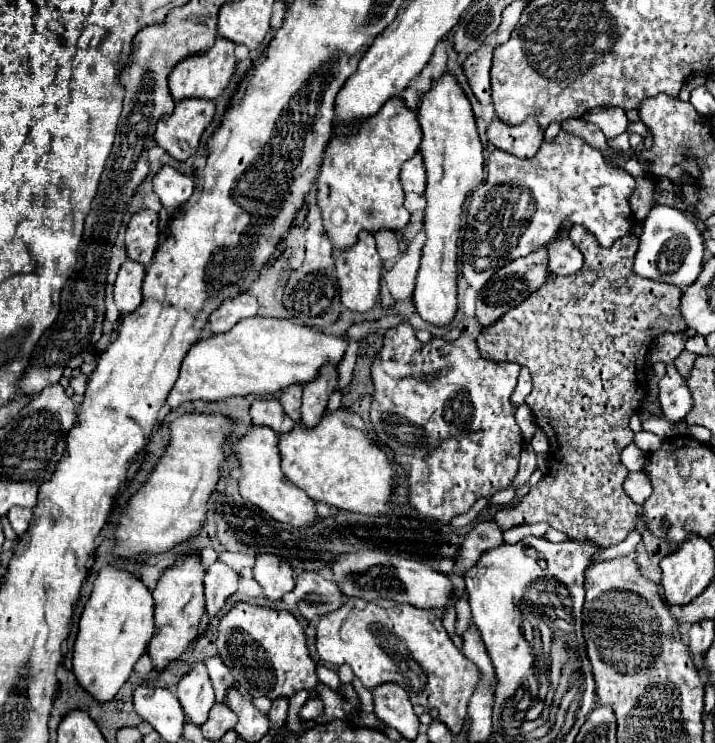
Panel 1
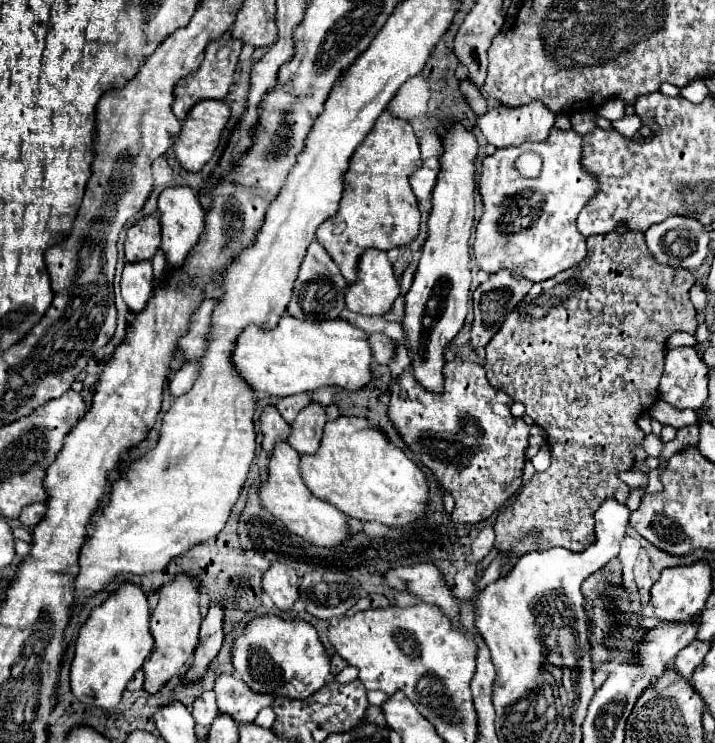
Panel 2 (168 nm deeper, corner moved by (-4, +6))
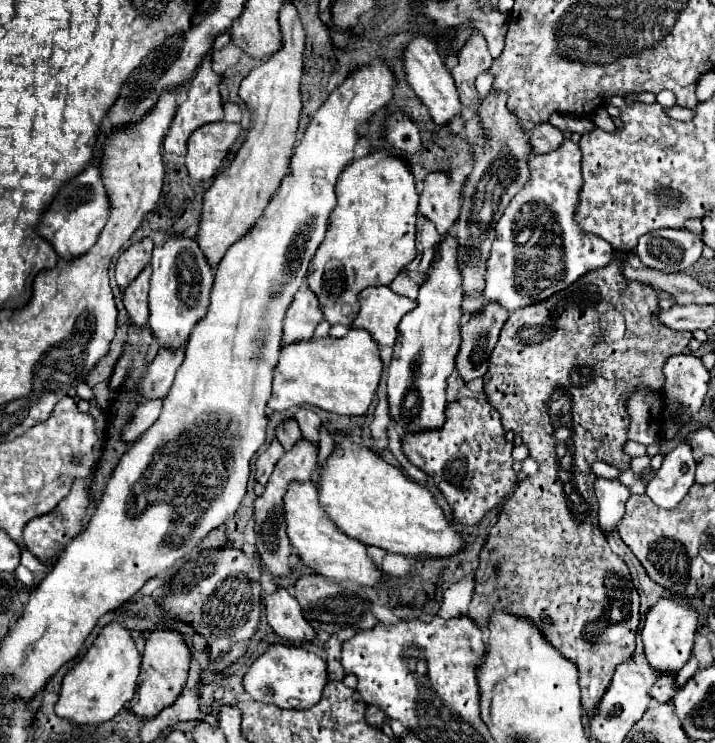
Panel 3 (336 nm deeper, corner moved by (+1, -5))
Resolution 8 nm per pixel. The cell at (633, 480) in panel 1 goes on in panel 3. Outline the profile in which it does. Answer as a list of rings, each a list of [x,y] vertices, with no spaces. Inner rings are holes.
[[[592,462],[592,470],[596,476],[608,476],[608,478],[618,478],[620,476],[620,470],[606,464],[606,462]]]

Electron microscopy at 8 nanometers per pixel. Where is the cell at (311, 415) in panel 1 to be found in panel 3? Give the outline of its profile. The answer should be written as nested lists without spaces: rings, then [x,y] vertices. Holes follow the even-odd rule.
[[[300,440],[290,452],[284,452],[282,460],[276,464],[264,494],[258,496],[254,500],[254,530],[256,530],[256,550],[260,554],[262,564],[270,570],[270,574],[274,578],[282,578],[282,576],[290,576],[292,572],[292,564],[290,564],[290,556],[292,552],[292,544],[290,538],[286,534],[286,520],[284,520],[284,494],[288,490],[288,486],[292,482],[306,482],[310,480],[310,474],[316,468],[316,458],[318,458],[318,448],[314,444],[310,444],[308,440]]]

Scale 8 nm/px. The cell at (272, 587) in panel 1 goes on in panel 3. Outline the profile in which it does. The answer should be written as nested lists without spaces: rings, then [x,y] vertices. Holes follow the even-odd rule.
[[[278,588],[272,596],[266,596],[264,604],[268,624],[280,638],[292,644],[306,644],[316,638],[316,632],[306,622],[298,600],[284,588]]]

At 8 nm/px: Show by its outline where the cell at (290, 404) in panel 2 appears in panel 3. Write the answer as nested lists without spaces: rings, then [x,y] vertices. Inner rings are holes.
[[[286,420],[276,428],[276,438],[284,446],[284,450],[290,450],[296,442],[300,442],[304,436],[296,424],[296,420]]]

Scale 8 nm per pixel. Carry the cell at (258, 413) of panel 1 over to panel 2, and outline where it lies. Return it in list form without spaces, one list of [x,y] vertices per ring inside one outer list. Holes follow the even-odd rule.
[[[267,405],[261,413],[261,433],[263,433],[263,449],[267,455],[271,453],[275,441],[287,439],[291,433],[291,425],[277,413],[275,405]]]

